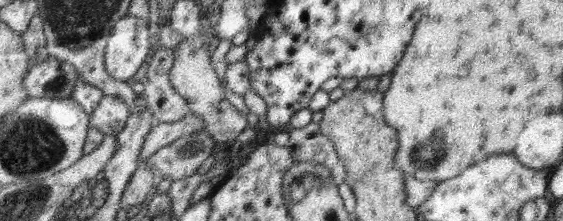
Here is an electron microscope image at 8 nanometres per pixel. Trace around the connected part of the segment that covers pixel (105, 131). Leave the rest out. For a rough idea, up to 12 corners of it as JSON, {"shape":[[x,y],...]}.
{"shape":[[104,95],[88,128],[118,135],[131,116],[124,100]]}

